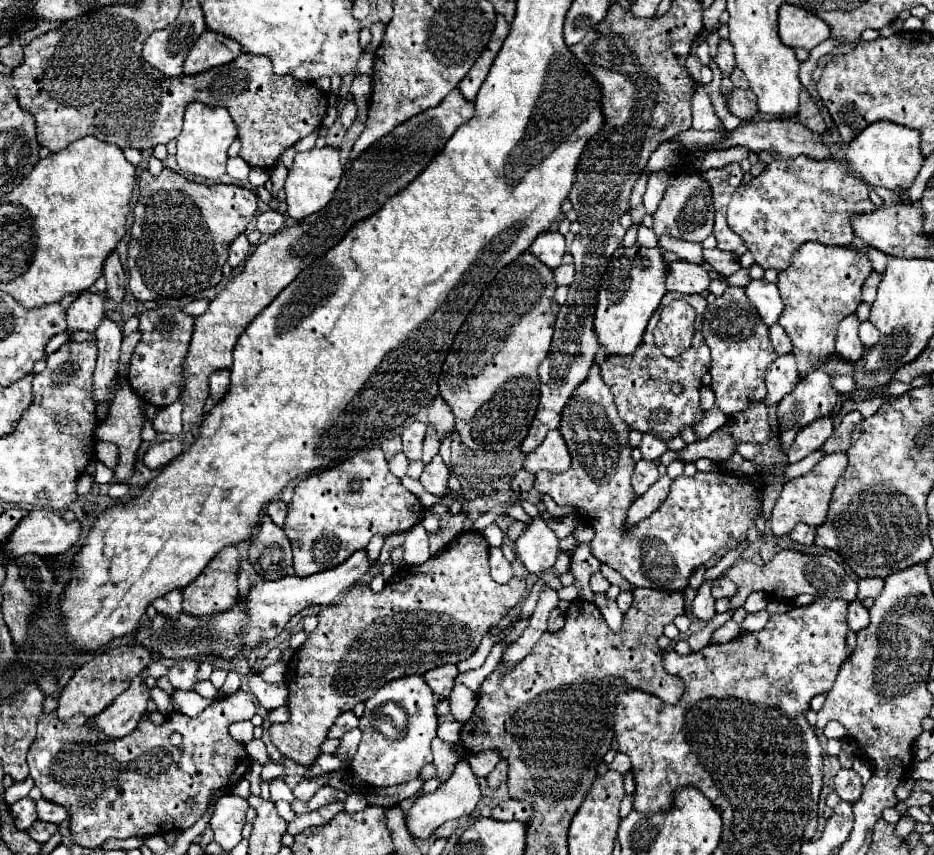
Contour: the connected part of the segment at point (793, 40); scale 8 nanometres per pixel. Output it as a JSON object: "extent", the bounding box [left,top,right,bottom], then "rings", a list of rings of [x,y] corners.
{"extent":[778,4,830,50],"rings":[[[782,4],[780,14],[778,14],[778,26],[780,26],[780,40],[784,46],[790,48],[806,48],[812,50],[820,42],[828,40],[830,28],[826,22],[822,22],[818,16],[810,14],[804,8],[792,6],[792,4]]]}

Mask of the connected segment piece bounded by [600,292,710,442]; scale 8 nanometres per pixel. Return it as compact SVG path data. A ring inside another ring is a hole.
M666 292L662 302L670 302L682 298L688 304L694 306L696 310L696 334L692 340L692 346L688 352L674 356L674 358L666 358L662 356L662 352L658 350L658 346L654 344L654 328L660 316L660 310L656 310L656 314L650 318L644 340L640 344L640 348L630 354L630 356L612 356L606 358L600 364L600 374L602 380L610 386L610 392L614 396L614 404L618 408L620 418L634 430L640 432L650 432L656 438L668 442L674 436L680 434L682 428L694 426L696 422L700 422L704 418L704 410L700 408L700 386L702 386L702 376L708 372L708 364L710 364L710 348L704 344L704 336L702 336L702 314L708 306L706 298L700 294L678 294L678 292ZM674 386L680 386L680 392L674 392Z

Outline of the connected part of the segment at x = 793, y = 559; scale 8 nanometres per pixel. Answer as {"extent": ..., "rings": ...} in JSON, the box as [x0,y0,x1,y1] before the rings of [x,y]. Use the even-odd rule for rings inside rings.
{"extent":[726,548,858,610],"rings":[[[792,548],[780,550],[768,564],[762,564],[762,566],[750,560],[740,560],[726,572],[726,578],[730,578],[738,586],[738,592],[734,594],[734,598],[730,598],[732,602],[730,610],[744,606],[748,594],[754,590],[764,590],[770,596],[780,596],[788,600],[800,594],[814,594],[814,596],[826,596],[826,598],[842,598],[846,602],[856,600],[856,592],[858,592],[858,584],[846,574],[844,566],[840,566],[836,560],[832,560],[826,554],[820,554],[820,556],[802,554]]]}

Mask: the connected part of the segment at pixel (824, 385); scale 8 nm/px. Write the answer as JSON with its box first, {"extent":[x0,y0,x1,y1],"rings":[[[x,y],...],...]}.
{"extent":[778,370,840,450],"rings":[[[820,370],[806,374],[806,378],[802,378],[798,382],[798,386],[786,398],[782,398],[778,404],[778,426],[780,426],[782,448],[788,450],[794,436],[798,434],[798,430],[802,430],[806,424],[810,424],[818,418],[824,418],[824,416],[832,416],[838,406],[838,398],[840,398],[840,394],[832,386],[832,376],[828,376],[826,372],[820,372]]]}

